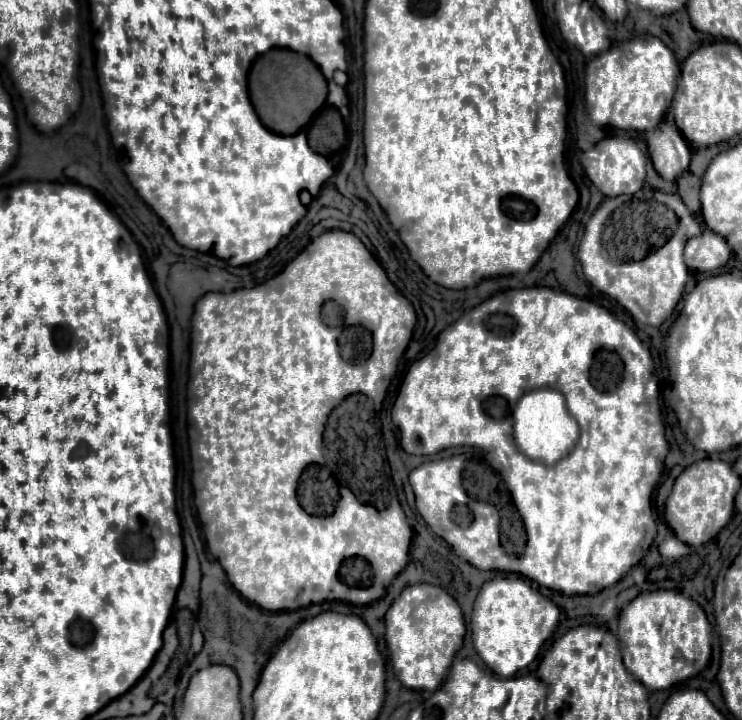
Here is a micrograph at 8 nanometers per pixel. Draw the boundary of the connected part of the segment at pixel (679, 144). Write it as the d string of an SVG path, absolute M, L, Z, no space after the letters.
M662 122L646 136L654 170L664 180L676 180L689 167L692 151L678 128Z

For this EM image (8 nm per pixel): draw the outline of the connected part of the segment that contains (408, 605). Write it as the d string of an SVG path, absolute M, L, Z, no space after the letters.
M432 584L406 586L400 592L400 596L392 602L390 610L386 612L386 644L390 648L390 658L392 658L398 680L408 688L434 692L442 684L442 680L452 664L454 654L462 648L464 632L466 632L466 626L464 626L462 610L448 592L444 592L442 588L432 586Z

